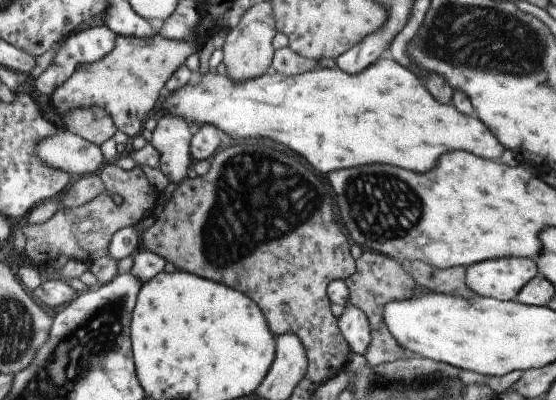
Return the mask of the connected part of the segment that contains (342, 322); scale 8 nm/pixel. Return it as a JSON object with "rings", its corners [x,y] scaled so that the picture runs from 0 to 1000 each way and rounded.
{"rings":[[[621,763],[608,793],[608,820],[626,878],[651,890],[665,860],[665,823],[656,785],[640,768]]]}

